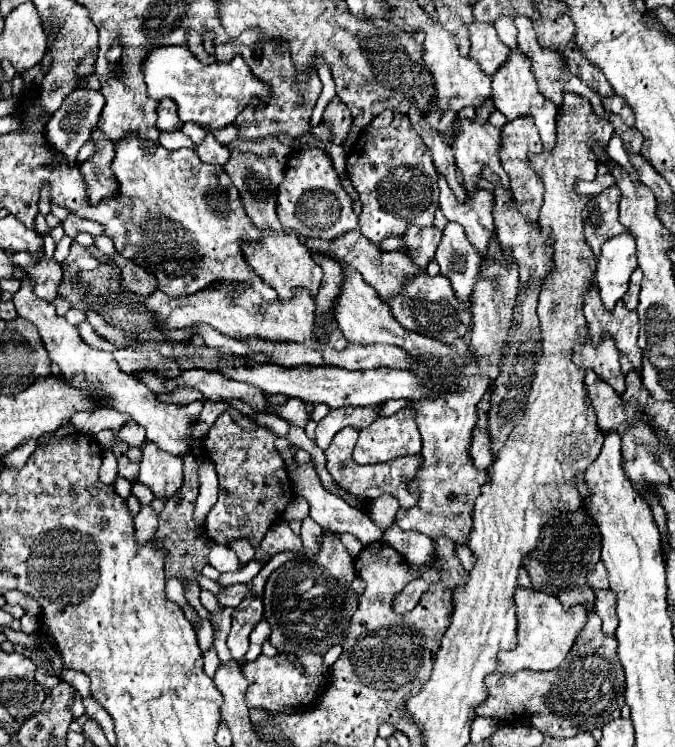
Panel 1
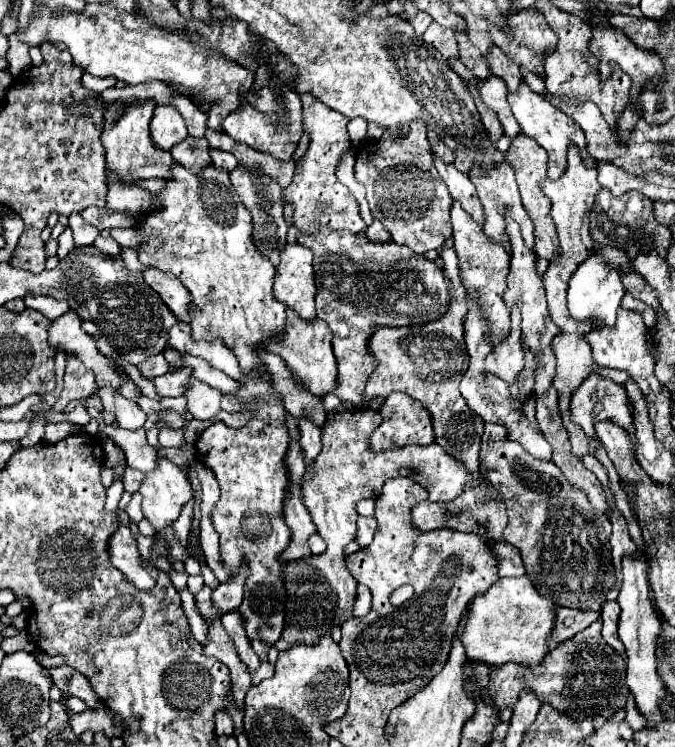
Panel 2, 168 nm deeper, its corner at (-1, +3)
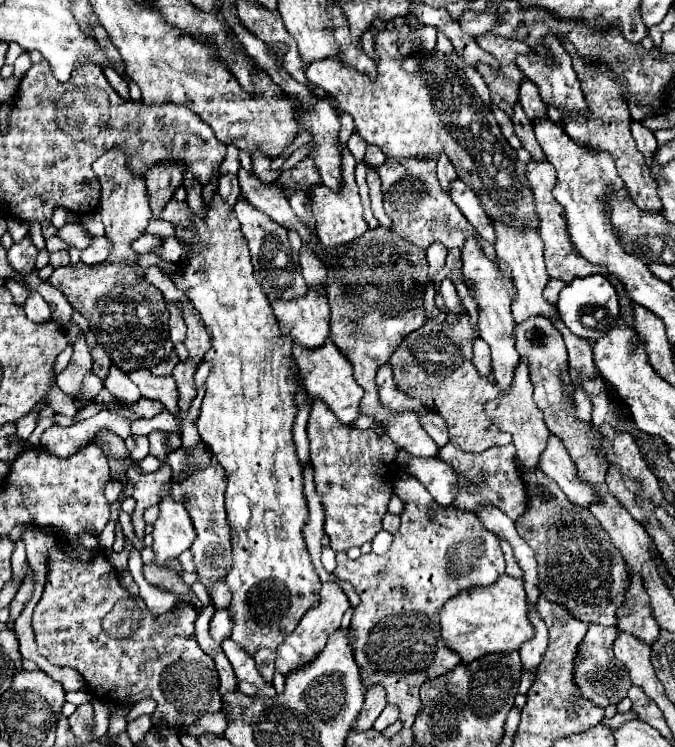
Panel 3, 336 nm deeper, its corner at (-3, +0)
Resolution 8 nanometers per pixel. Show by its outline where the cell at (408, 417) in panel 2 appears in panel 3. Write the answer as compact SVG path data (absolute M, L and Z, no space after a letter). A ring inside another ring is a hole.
M428 412L426 416L420 418L420 424L422 424L422 428L432 436L432 440L434 440L438 446L448 444L446 422L444 422L444 418L442 418L438 412Z

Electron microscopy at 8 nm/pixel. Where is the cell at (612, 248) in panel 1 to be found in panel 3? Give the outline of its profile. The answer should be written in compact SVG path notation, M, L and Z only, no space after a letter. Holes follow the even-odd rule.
M592 274L580 280L572 280L568 286L562 288L560 298L556 302L558 314L564 320L564 324L580 338L586 338L590 342L602 338L608 330L616 328L618 324L618 296L612 284L608 284L608 280L600 274Z

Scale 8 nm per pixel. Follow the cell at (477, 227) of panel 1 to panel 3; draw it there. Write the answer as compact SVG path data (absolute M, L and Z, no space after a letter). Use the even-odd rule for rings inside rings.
M468 238L466 246L462 250L462 272L464 278L468 282L470 294L474 296L478 310L480 310L480 338L488 342L490 350L492 350L492 374L496 378L496 384L502 390L508 390L512 386L514 380L514 368L516 362L520 362L520 356L516 352L516 338L514 338L514 318L512 318L512 282L510 278L504 278L498 264L490 262L478 240L476 238Z

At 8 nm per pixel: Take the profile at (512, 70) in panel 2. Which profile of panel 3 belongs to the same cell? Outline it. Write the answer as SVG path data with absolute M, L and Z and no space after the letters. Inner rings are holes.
M524 80L520 84L520 104L532 122L536 122L536 116L548 118L548 106L540 100L536 84L532 84L530 80Z

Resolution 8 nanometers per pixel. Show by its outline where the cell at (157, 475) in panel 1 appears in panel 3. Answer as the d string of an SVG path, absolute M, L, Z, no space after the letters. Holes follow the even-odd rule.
M170 494L162 496L160 516L154 522L154 554L156 564L164 566L166 560L178 558L188 550L196 538L196 530L188 516L188 510L182 502L176 502Z

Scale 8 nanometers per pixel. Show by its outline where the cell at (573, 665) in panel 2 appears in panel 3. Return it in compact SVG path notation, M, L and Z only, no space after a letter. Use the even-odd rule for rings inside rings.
M590 624L588 626L588 634L582 640L580 648L578 648L578 656L576 656L576 668L574 668L574 680L582 692L584 698L592 700L594 704L606 708L610 702L618 704L622 698L626 698L632 682L628 676L628 670L624 668L624 664L620 664L620 660L616 660L614 652L612 652L612 644L618 636L618 628L602 628L598 624Z

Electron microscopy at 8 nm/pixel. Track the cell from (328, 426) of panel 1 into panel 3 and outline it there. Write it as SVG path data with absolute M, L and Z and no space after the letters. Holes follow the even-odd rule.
M460 314L456 324L434 324L426 322L416 332L408 334L400 348L392 354L390 366L394 370L396 388L406 396L420 398L424 406L434 408L444 416L450 442L462 450L484 452L490 446L506 446L512 442L512 436L500 432L492 422L484 420L484 404L494 400L500 394L496 384L490 384L486 378L480 378L472 364L472 340L474 332L468 322L468 314Z

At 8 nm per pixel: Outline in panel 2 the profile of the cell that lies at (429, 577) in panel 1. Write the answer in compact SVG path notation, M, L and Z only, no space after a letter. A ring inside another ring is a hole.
M402 585L402 587L398 587L398 589L390 595L390 603L392 603L394 607L400 607L400 605L406 603L408 599L412 599L412 595L414 595L414 589L412 589L410 585Z

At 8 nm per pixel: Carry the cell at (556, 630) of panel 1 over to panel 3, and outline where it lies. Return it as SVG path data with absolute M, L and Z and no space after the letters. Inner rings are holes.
M504 574L490 586L472 586L464 592L458 592L458 596L452 596L440 608L440 632L446 648L458 652L462 662L470 664L484 654L508 654L518 650L524 640L530 640L534 626L526 616L526 594L522 584L524 582L520 578Z

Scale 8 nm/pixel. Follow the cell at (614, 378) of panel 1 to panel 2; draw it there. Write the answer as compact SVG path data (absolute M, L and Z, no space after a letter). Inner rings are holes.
M592 371L574 391L570 411L572 421L580 425L586 435L596 435L592 421L610 419L634 437L634 423L624 385L602 377L598 371Z

